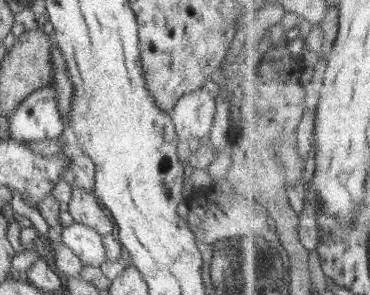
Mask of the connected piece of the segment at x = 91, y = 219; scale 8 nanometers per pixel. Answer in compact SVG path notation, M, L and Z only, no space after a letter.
M78 186L73 187L73 195L69 203L69 213L75 220L89 226L102 238L113 231L113 222L109 212L96 200L93 192L86 192Z

